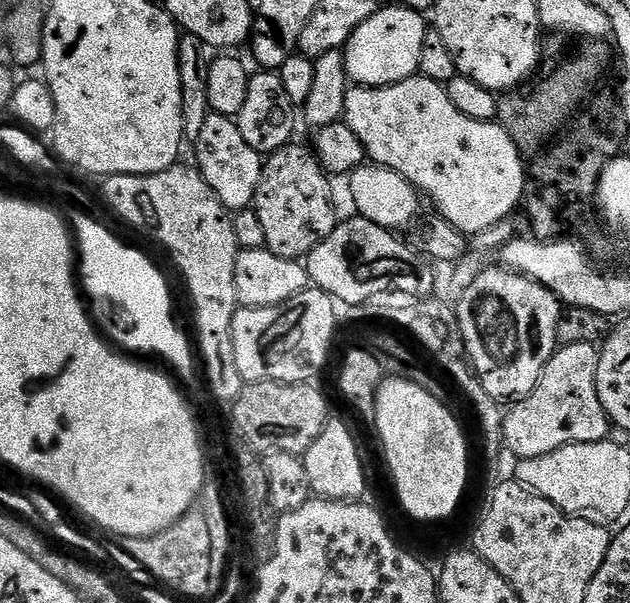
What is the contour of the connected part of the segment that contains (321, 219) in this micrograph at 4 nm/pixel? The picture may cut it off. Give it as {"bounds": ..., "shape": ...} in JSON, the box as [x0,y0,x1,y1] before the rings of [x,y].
{"bounds":[252,143,340,259],"shape":[[[291,143],[265,158],[252,206],[264,227],[265,248],[281,257],[302,259],[332,235],[340,217],[334,214],[329,180],[313,148]]]}

